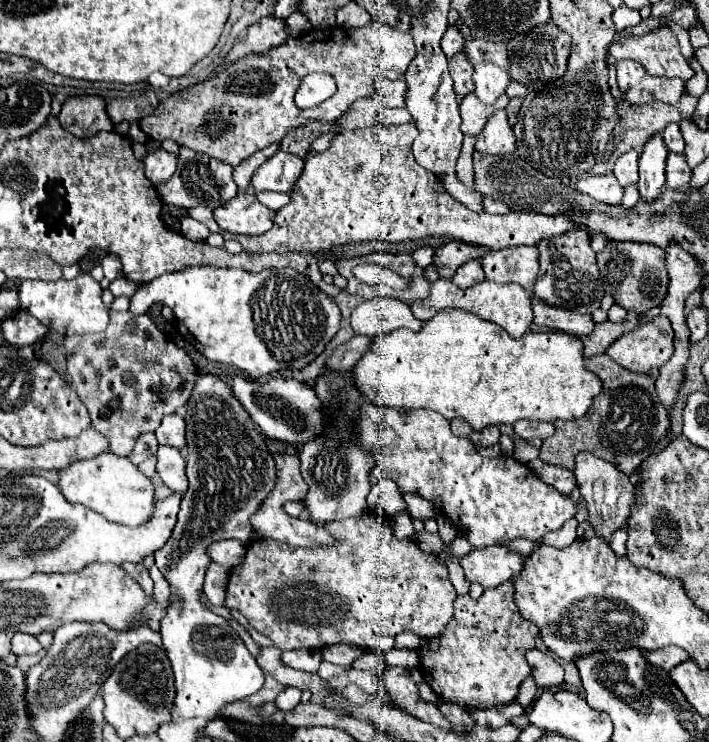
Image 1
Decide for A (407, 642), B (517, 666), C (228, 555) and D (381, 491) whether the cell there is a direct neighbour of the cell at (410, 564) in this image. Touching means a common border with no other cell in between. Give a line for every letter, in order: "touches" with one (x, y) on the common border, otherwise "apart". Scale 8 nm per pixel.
A: touches (404, 632)
B: touches (446, 624)
C: touches (243, 559)
D: touches (380, 511)

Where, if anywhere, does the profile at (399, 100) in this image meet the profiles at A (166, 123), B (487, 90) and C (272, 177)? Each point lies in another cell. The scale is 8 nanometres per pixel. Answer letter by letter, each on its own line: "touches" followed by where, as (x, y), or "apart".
A: touches (386, 79)
B: apart
C: apart

